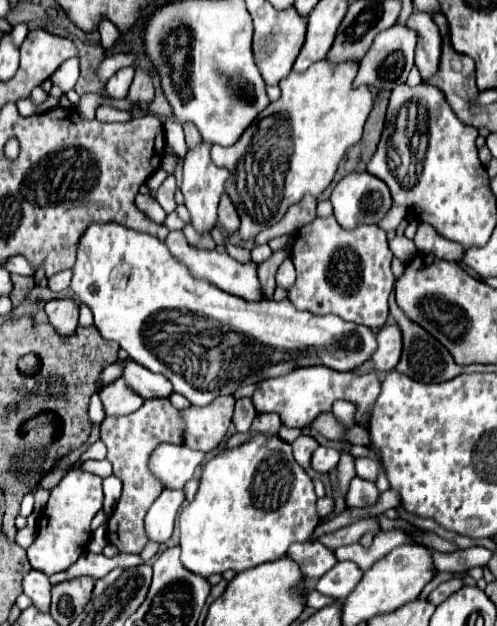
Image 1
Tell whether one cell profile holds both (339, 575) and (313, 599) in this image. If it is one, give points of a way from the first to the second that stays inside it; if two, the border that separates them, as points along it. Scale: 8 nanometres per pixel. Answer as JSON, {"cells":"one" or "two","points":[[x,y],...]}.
{"cells":"two","points":[[314,588],[320,594],[324,594],[324,596],[329,596],[330,598],[337,600]]}

